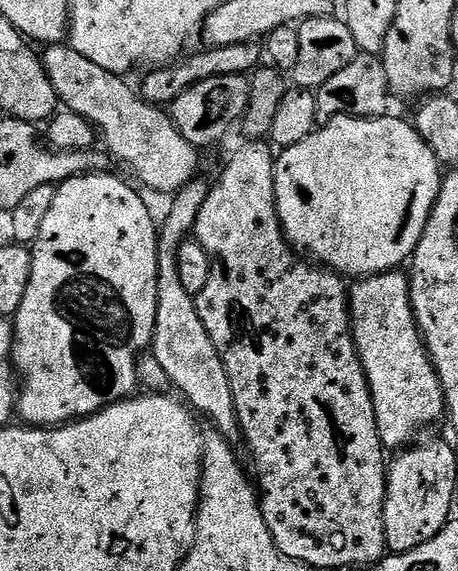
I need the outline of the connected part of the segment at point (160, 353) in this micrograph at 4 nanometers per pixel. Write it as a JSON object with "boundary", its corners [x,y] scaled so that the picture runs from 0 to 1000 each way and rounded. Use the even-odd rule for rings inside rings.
{"boundary":[[[443,312],[417,313],[395,335],[382,336],[376,357],[358,377],[358,391],[347,392],[341,427],[345,429],[345,548],[341,567],[332,585],[332,604],[328,609],[330,627],[354,639],[369,673],[395,685],[391,690],[415,708],[421,722],[448,727],[465,741],[469,760],[487,762],[500,778],[515,779],[526,774],[524,739],[520,723],[511,716],[511,688],[502,688],[502,664],[493,660],[493,639],[485,639],[485,625],[476,625],[476,611],[467,611],[467,597],[459,597],[459,583],[450,583],[450,569],[441,569],[441,555],[432,555],[426,522],[406,513],[395,487],[389,485],[389,436],[415,417],[428,399],[428,382],[441,366],[441,359],[454,343],[456,319],[441,317]]]}

